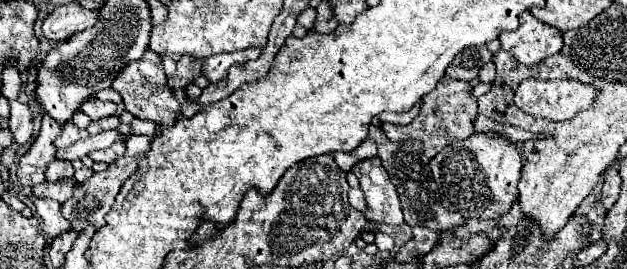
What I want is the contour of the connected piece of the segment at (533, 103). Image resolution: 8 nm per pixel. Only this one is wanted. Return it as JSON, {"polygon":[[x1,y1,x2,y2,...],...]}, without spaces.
{"polygon":[[527,78,521,82,521,86,515,92,515,104,533,116,541,116,553,122,563,122,567,118,573,118,579,110,587,110,591,102,595,102,595,86,583,84,579,80,537,80]]}

